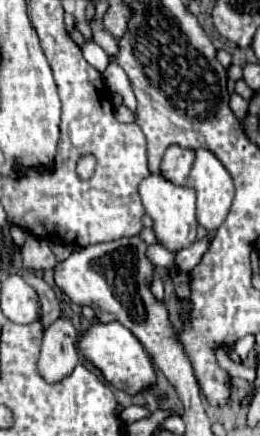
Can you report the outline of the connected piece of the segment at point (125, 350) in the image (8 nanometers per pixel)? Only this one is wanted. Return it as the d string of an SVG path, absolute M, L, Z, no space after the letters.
M94 322L94 324L90 324L78 336L76 348L92 366L96 366L102 372L102 376L110 384L122 386L124 392L128 392L128 394L136 394L142 388L146 388L146 386L156 382L156 376L154 376L154 370L152 370L152 362L146 356L140 340L126 326L122 326L120 322L108 322L108 324Z

